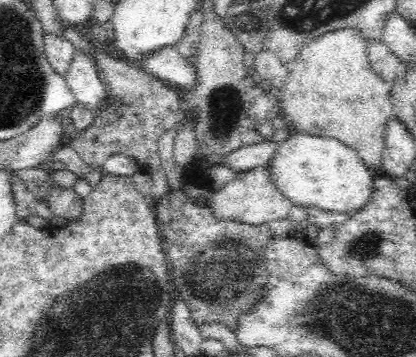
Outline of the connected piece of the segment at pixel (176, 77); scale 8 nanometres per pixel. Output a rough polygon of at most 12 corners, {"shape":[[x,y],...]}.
{"shape":[[174,45],[144,54],[146,74],[177,89],[196,83]]}

